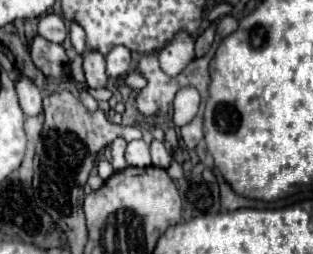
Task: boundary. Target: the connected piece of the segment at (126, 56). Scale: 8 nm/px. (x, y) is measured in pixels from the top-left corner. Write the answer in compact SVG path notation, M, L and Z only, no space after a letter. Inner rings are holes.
M115 46L107 56L107 74L111 78L119 78L123 74L129 72L129 66L131 66L131 52L125 48L125 46Z

